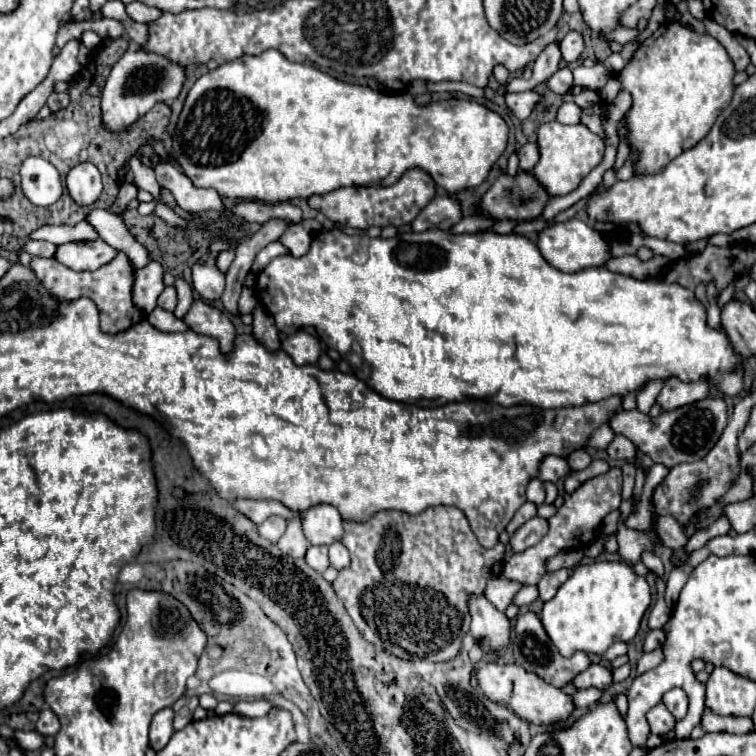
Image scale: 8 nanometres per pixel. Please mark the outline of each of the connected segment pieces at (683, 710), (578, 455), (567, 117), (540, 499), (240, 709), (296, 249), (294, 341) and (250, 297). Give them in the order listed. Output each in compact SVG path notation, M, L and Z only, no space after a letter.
M673 688L673 690L665 692L661 702L675 716L675 720L681 720L687 714L687 694L681 688Z
M575 450L575 452L569 454L567 462L569 462L571 470L583 470L583 468L587 468L591 464L591 456L585 450Z
M573 100L563 102L559 106L559 110L557 110L557 120L561 124L579 124L579 120L581 120L581 108Z
M533 478L529 484L527 484L527 500L533 502L533 504L543 504L545 502L545 486L539 478Z
M261 698L261 700L239 700L239 702L235 702L235 712L237 714L243 714L247 718L263 716L271 708L273 708L273 704L269 700L265 700L265 698Z
M289 224L279 242L289 250L291 256L303 256L311 244L311 234L301 224Z
M297 332L295 336L287 338L283 342L283 350L293 358L295 364L303 366L303 364L315 364L321 356L321 344L315 336L305 334L305 332Z
M243 288L241 298L239 298L239 312L241 314L251 314L255 306L257 306L257 298L255 298L253 290L251 288Z

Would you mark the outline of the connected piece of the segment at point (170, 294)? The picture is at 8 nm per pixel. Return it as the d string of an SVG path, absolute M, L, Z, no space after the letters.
M167 286L167 288L163 290L163 294L159 296L157 306L163 308L163 310L169 310L169 312L175 310L175 306L177 306L177 292L175 292L173 286Z

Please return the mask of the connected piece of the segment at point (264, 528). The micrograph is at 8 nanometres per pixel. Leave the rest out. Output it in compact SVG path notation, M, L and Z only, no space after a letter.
M271 516L271 518L267 518L265 522L259 524L259 534L261 534L263 538L267 538L269 542L277 542L277 540L283 536L285 526L287 526L287 522L285 522L283 518Z

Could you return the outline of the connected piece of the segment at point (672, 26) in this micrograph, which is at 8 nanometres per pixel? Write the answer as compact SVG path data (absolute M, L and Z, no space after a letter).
M681 22L661 24L617 76L623 82L623 90L633 96L627 126L629 144L639 150L639 162L635 164L639 174L659 172L683 150L705 138L735 90L735 66L727 50L713 36L699 34Z

